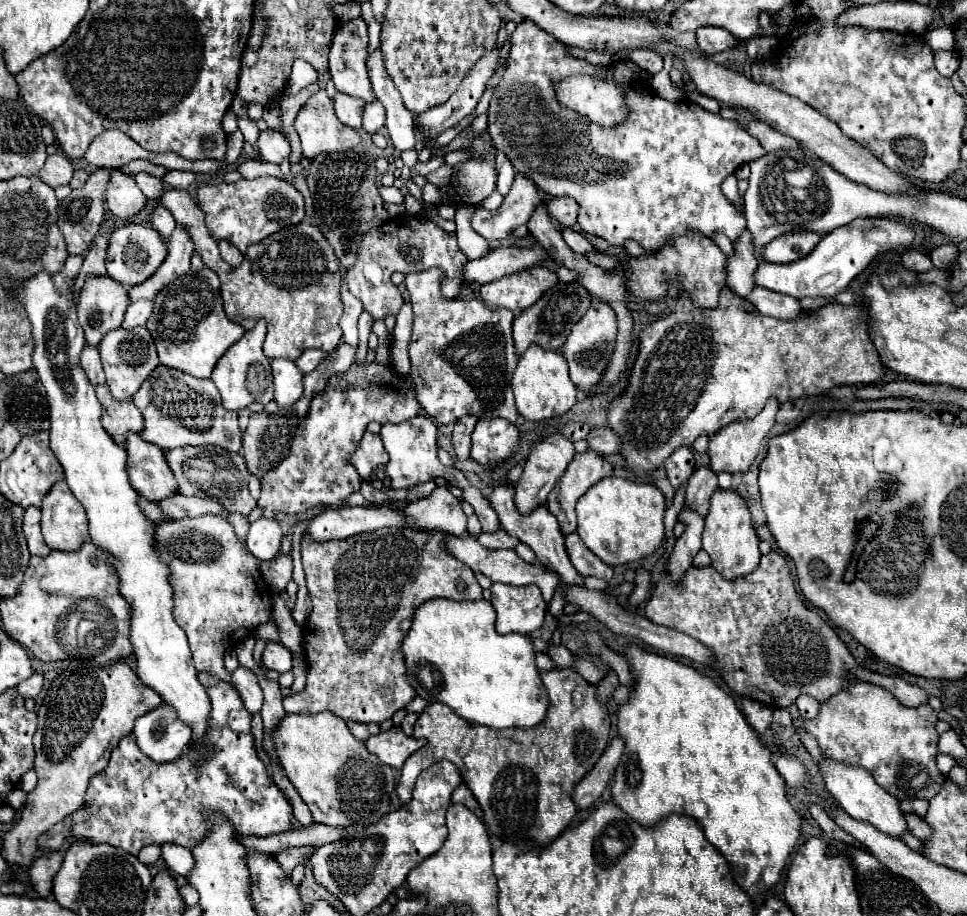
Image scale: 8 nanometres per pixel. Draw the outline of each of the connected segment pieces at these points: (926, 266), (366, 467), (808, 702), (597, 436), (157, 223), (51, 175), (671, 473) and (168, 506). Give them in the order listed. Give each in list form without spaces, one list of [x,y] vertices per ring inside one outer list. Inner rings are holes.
[[[906,250],[902,256],[902,266],[906,270],[914,270],[914,272],[928,272],[934,268],[932,260],[928,254],[920,254],[916,250]]]
[[[364,432],[356,452],[350,456],[350,464],[358,470],[362,480],[370,478],[376,468],[386,466],[388,464],[388,454],[386,454],[386,450],[382,446],[380,436]]]
[[[802,694],[802,696],[796,700],[796,706],[798,706],[802,718],[814,718],[814,716],[818,714],[818,706],[820,706],[820,702],[818,702],[816,698],[812,698],[812,696]]]
[[[594,428],[588,434],[588,444],[592,452],[600,452],[600,454],[620,454],[620,446],[622,446],[622,438],[618,438],[618,434],[614,434],[614,430],[610,428]]]
[[[161,204],[152,211],[151,223],[152,227],[155,230],[158,230],[164,240],[168,240],[168,238],[170,238],[176,226],[176,222],[172,214]]]
[[[58,150],[52,156],[48,156],[44,168],[38,172],[38,178],[42,182],[46,182],[48,186],[56,188],[56,186],[68,184],[72,178],[72,172],[74,172],[74,166],[72,166],[70,158],[66,158],[66,154],[62,154],[62,150]]]
[[[678,448],[672,452],[672,456],[664,462],[668,480],[674,488],[678,488],[682,482],[686,482],[694,470],[694,454],[690,448]]]
[[[172,494],[158,502],[160,510],[170,518],[184,518],[184,516],[202,516],[202,514],[220,514],[222,506],[212,498],[186,498],[180,494]]]

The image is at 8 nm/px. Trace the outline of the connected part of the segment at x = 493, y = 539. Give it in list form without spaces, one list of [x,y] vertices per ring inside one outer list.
[[[500,528],[496,534],[480,532],[480,534],[476,534],[474,538],[476,538],[484,548],[488,548],[488,550],[500,550],[500,548],[508,548],[508,550],[510,550],[510,548],[514,548],[514,546],[518,544],[518,540],[512,538],[512,536],[508,536],[504,528]]]

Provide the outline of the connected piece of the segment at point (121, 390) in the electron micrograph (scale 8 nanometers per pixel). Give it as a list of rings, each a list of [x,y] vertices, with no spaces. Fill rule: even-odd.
[[[138,326],[134,330],[126,330],[126,328],[110,330],[110,334],[106,334],[100,342],[100,356],[102,356],[102,366],[106,370],[106,384],[116,400],[132,398],[134,392],[148,378],[148,374],[160,364],[158,354],[154,350],[152,336],[146,326]]]

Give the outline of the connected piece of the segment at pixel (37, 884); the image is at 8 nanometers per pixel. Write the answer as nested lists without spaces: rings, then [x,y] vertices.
[[[54,850],[54,852],[48,852],[48,854],[44,854],[32,862],[28,876],[30,876],[30,882],[32,882],[34,890],[38,892],[38,896],[46,898],[50,894],[52,878],[60,870],[62,860],[64,860],[64,854],[60,850]]]

